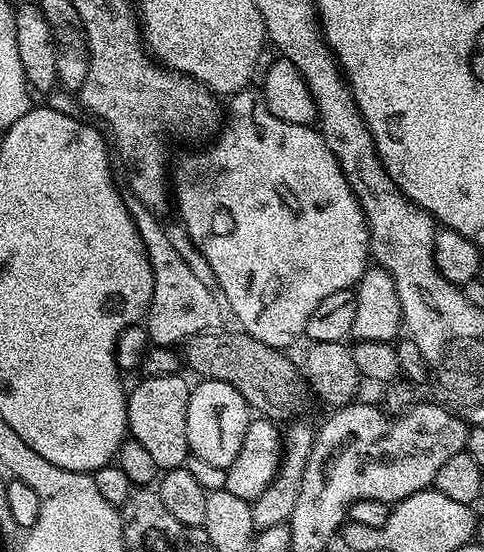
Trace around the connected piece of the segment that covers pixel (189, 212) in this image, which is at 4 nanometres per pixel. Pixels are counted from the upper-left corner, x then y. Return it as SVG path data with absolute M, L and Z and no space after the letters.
M246 89L246 90L244 90L244 91L239 91L239 92L237 92L237 94L236 94L236 95L234 95L234 96L232 96L232 98L230 98L230 99L229 99L229 100L228 100L228 103L229 103L229 120L227 120L227 121L226 121L226 123L225 123L225 128L223 128L223 129L222 129L222 131L221 131L221 136L219 136L219 137L218 137L218 139L217 139L217 140L215 140L215 141L214 141L214 143L213 143L213 144L211 144L211 145L210 145L210 147L209 147L209 148L207 148L207 149L206 149L206 151L201 151L201 152L199 152L199 153L198 153L198 155L185 155L185 156L183 156L183 157L182 157L182 159L181 159L181 160L179 160L179 161L178 161L178 163L177 163L177 172L176 172L176 171L175 171L175 170L174 170L174 171L173 171L173 172L172 172L172 175L171 175L171 187L172 187L172 190L173 190L173 191L174 191L174 192L175 192L175 211L176 211L176 207L177 207L177 211L178 211L178 213L179 213L179 214L181 214L181 216L179 216L179 222L180 222L180 224L181 224L181 225L182 225L182 226L184 226L184 227L185 227L185 229L186 229L186 232L187 232L187 234L189 234L189 235L190 235L190 239L191 239L191 241L193 241L193 242L194 242L194 244L195 244L195 246L197 246L197 247L198 247L198 249L199 249L199 250L201 250L201 251L202 251L202 253L203 253L203 255L205 255L205 257L206 257L206 259L207 259L207 261L208 261L208 263L209 263L209 265L211 265L211 267L212 267L212 268L213 268L213 269L214 269L214 273L215 273L215 277L216 277L216 278L217 278L217 287L218 287L218 288L219 288L219 291L220 291L220 294L221 294L221 295L222 295L222 296L223 296L223 299L224 299L224 295L223 295L223 294L225 294L225 299L226 299L226 301L227 301L227 302L229 302L229 307L230 307L230 309L231 309L231 310L233 310L233 315L234 315L234 317L235 317L235 318L237 318L237 319L238 319L238 321L239 321L239 322L241 322L241 323L238 323L238 324L239 324L239 327L240 327L240 330L242 330L242 331L244 331L244 332L245 332L245 334L247 334L247 335L250 335L250 336L251 336L251 337L255 337L255 341L263 341L263 345L271 345L271 346L272 346L272 347L276 347L276 348L278 348L278 349L289 349L289 346L291 346L291 345L292 345L292 343L293 343L293 342L295 342L295 341L296 341L296 339L297 339L297 338L298 338L298 339L299 339L299 340L300 340L300 339L301 339L301 338L302 338L302 336L304 336L304 334L305 334L305 330L306 330L306 329L307 329L307 321L308 321L308 320L309 320L309 318L310 318L310 317L311 317L311 313L315 313L315 309L316 309L316 308L317 308L317 307L318 307L318 306L319 306L319 304L321 304L321 302L323 302L323 297L331 297L331 293L339 293L339 292L340 292L340 291L347 291L347 290L350 290L350 289L353 289L353 288L356 288L356 285L357 285L357 282L359 282L359 281L360 281L360 280L361 280L361 278L362 278L362 277L363 277L363 273L364 273L364 272L365 272L365 271L368 271L368 270L369 270L369 268L370 268L370 266L371 266L371 252L370 252L370 249L369 249L369 226L368 226L368 225L367 225L367 221L366 221L366 220L365 220L365 214L364 214L364 213L363 213L363 209L362 209L362 208L361 208L361 206L360 206L360 205L359 205L359 201L358 201L358 200L357 200L357 198L356 198L356 197L355 197L355 193L354 193L354 192L353 192L353 190L352 190L352 189L351 189L351 185L350 185L350 184L349 184L349 182L348 182L348 181L347 181L347 177L346 177L346 176L345 176L345 173L344 173L344 171L343 171L343 169L342 169L342 168L341 168L341 166L340 166L340 165L339 165L339 161L338 161L338 160L337 160L337 158L336 158L336 157L335 157L335 153L331 153L331 149L330 149L330 148L329 148L329 146L328 146L328 145L327 145L327 141L326 141L326 140L325 140L325 139L324 139L324 138L323 138L323 136L322 136L322 135L321 135L321 132L320 132L320 130L317 130L317 129L314 129L314 128L313 128L313 127L312 127L312 126L307 126L307 127L304 127L304 126L303 126L303 125L291 125L291 124L290 124L290 123L288 123L288 122L287 122L287 121L279 121L279 117L275 117L275 113L271 113L271 112L270 112L270 111L269 111L269 110L268 110L268 109L267 109L267 101L266 101L266 100L265 100L265 99L264 99L264 97L263 97L263 96L261 96L261 92L260 92L260 90L257 90L257 89Z

